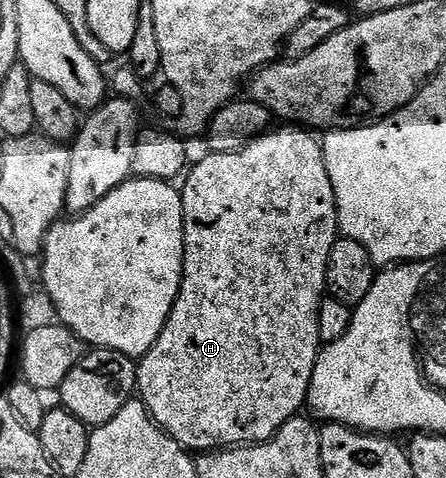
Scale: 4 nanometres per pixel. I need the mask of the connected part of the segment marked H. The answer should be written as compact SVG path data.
M282 125L277 129L271 129L264 135L253 139L251 143L246 144L240 151L232 153L206 153L206 156L199 161L198 164L189 168L188 174L185 176L186 184L181 184L182 192L182 208L184 209L184 261L182 262L182 288L174 302L172 313L168 317L168 321L164 325L164 329L160 333L160 337L156 341L156 345L152 345L152 349L148 349L146 355L141 356L138 363L138 385L137 394L140 396L142 404L150 410L150 415L156 420L158 426L162 427L171 435L181 447L186 448L191 453L205 453L207 451L217 451L227 447L241 447L252 443L266 443L275 433L280 430L289 419L295 418L299 414L301 407L307 406L306 394L310 388L312 381L312 373L314 367L318 363L318 352L322 338L318 332L318 314L320 313L320 305L326 295L326 270L328 269L328 257L332 253L332 245L340 238L338 229L338 210L336 209L336 193L332 189L332 181L328 177L328 169L324 165L324 153L322 152L322 140L313 130L303 129L298 125Z

